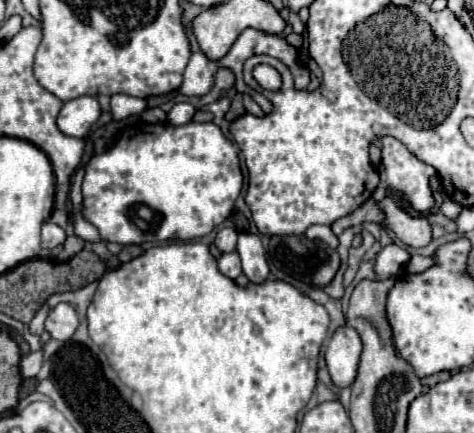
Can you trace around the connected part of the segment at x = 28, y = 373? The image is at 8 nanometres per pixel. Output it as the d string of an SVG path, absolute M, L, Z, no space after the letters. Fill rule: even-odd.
M41 351L25 355L25 357L21 359L21 373L23 373L23 377L33 379L33 377L39 373L41 365L43 365L43 353L41 353Z

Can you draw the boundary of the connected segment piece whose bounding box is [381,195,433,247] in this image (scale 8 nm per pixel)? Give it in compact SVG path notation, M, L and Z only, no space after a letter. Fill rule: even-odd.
M387 195L381 201L385 209L385 225L393 229L393 233L409 247L427 247L431 243L431 223L427 215L411 215L403 209L397 197Z

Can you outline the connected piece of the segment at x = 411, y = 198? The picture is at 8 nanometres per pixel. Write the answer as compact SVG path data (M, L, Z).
M383 137L381 139L383 143L383 163L385 163L385 169L379 173L381 175L381 183L379 187L375 189L373 197L377 201L381 201L385 197L385 191L387 187L395 189L395 191L401 191L405 195L405 199L413 205L413 209L417 209L419 213L427 213L431 207L434 206L434 198L429 187L429 179L433 175L437 175L437 171L423 163L417 155L413 155L403 143L399 143L395 137Z

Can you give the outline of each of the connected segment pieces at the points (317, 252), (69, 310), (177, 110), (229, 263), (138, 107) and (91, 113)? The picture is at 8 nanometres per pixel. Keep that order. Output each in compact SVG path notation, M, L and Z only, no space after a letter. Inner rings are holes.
M275 235L269 241L269 257L275 267L279 267L285 275L291 275L297 281L311 283L317 287L327 285L335 271L339 269L339 255L333 247L323 241L309 241L305 235Z
M59 303L55 305L45 321L45 329L51 333L53 339L59 341L67 341L71 339L71 335L75 333L75 329L79 327L79 319L77 319L77 311L69 305L69 303Z
M177 103L171 111L169 111L169 123L171 125L185 125L191 121L195 113L195 107L191 103Z
M231 251L231 253L223 253L221 259L219 259L219 271L223 275L227 275L229 279L237 279L243 271L241 271L241 259L239 259L239 253L237 251Z
M113 95L111 97L111 107L113 107L113 119L125 119L129 115L139 115L147 109L147 101L139 97L129 97L129 95Z
M77 97L63 105L59 113L59 127L65 135L85 137L101 115L101 105L95 97Z

